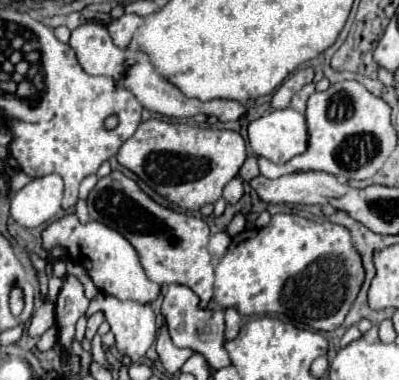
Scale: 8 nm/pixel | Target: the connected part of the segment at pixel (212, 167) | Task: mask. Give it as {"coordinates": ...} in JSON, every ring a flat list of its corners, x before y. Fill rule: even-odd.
{"coordinates":[[160,119,142,121,136,133,118,151,118,163,122,167,136,173,158,195,166,197,170,203,178,205,180,209,188,209,188,211,196,211,206,203,216,203,222,197,222,189,226,187,226,183,230,183,238,175,244,161,246,161,246,143,240,133,228,129,214,131,208,126,170,123,160,121]]}

